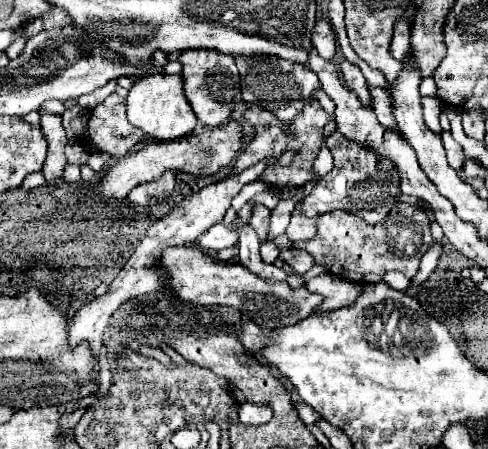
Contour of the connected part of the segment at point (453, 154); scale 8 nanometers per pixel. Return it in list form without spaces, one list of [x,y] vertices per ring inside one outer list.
[[[443,131],[441,133],[442,142],[446,150],[447,160],[450,166],[458,170],[462,167],[465,154],[460,144],[452,137],[450,131]]]

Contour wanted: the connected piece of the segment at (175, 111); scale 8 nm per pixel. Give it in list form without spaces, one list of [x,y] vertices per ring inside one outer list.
[[[156,74],[144,76],[128,92],[126,106],[128,106],[128,120],[140,128],[144,134],[156,140],[176,140],[194,132],[198,120],[190,102],[184,96],[184,76],[182,74]]]

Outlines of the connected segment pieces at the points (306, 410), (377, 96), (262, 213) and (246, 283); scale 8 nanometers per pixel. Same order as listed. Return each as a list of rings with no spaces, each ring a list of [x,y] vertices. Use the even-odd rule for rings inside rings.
[[[296,398],[292,400],[292,406],[294,406],[294,410],[298,412],[298,418],[300,418],[306,426],[308,426],[308,424],[314,424],[314,422],[320,418],[320,414],[312,410],[312,406],[308,406],[308,404],[304,404],[304,402],[296,402]]]
[[[370,86],[370,98],[372,98],[372,108],[380,120],[382,126],[396,130],[396,120],[392,120],[392,102],[388,100],[388,92],[384,88]]]
[[[262,204],[254,206],[250,226],[256,230],[256,234],[258,234],[258,238],[262,242],[268,238],[268,224],[270,224],[270,210],[266,206],[262,206]]]
[[[196,246],[168,248],[168,252],[164,252],[160,260],[160,270],[168,272],[168,282],[178,292],[180,298],[202,306],[212,306],[212,304],[234,306],[248,320],[268,328],[296,324],[308,318],[310,312],[322,302],[322,296],[310,294],[306,288],[290,288],[288,282],[260,278],[242,264],[222,262],[198,250]]]

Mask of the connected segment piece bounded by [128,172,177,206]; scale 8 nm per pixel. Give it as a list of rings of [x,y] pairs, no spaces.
[[[166,172],[160,180],[154,180],[154,182],[148,182],[148,184],[142,184],[142,186],[134,188],[128,194],[128,198],[132,202],[138,202],[140,206],[152,206],[167,202],[172,196],[172,192],[174,192],[176,182],[176,173]]]

